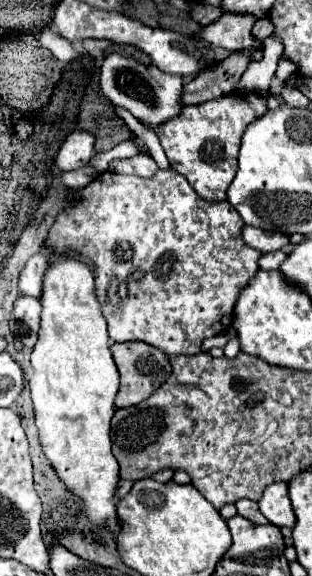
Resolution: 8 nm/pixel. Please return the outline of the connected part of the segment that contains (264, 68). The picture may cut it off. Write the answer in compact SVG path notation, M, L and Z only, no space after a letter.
M266 38L264 40L264 58L260 62L252 60L248 70L244 72L240 84L236 90L240 92L268 92L270 90L270 82L274 78L274 72L276 72L276 66L278 66L278 60L280 60L280 44L272 38Z

